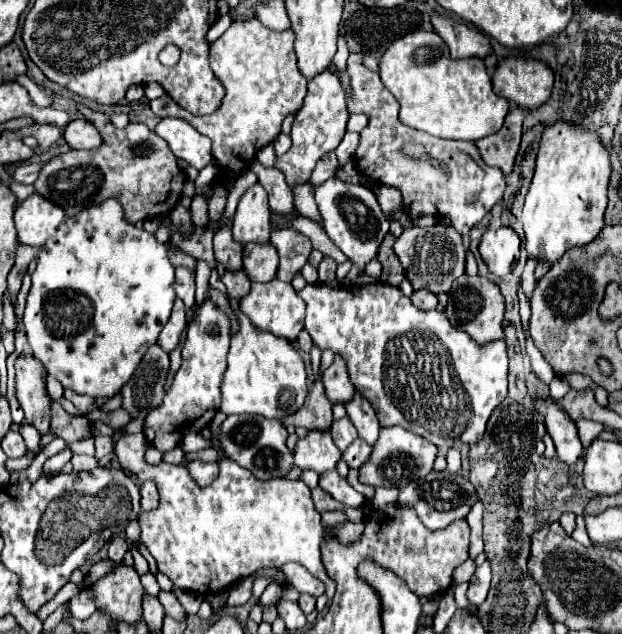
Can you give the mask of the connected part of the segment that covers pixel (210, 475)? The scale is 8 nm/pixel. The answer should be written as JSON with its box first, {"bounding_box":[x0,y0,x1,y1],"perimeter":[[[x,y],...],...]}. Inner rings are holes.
{"bounding_box":[188,460,218,486],"perimeter":[[[194,460],[188,464],[188,472],[192,476],[192,480],[198,484],[198,486],[208,486],[216,480],[218,476],[218,464],[212,464],[212,462],[200,462],[200,460]]]}

